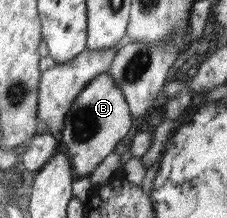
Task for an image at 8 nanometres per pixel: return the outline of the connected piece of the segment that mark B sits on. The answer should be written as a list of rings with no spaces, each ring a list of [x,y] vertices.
[[[109,71],[97,75],[82,89],[65,115],[63,128],[58,138],[61,148],[69,159],[69,164],[77,178],[90,173],[106,159],[131,129],[132,119],[127,103],[109,77]]]

